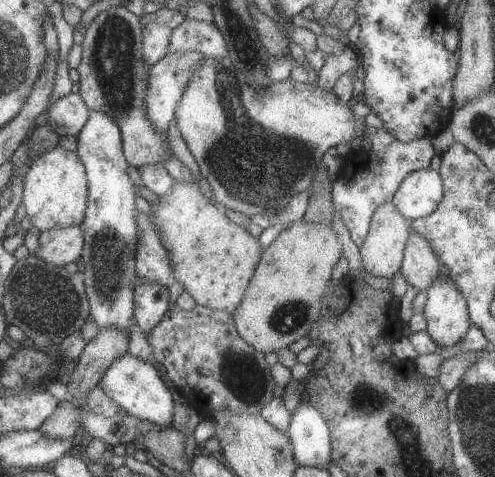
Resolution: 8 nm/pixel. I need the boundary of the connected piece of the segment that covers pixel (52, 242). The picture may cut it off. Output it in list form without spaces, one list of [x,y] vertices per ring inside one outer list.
[[[79,225],[53,228],[41,233],[36,256],[55,264],[57,268],[63,268],[79,260],[85,242],[84,232]]]

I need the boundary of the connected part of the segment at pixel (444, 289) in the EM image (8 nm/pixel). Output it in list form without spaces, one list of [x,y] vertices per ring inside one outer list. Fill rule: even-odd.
[[[442,271],[440,276],[433,278],[431,286],[425,290],[425,306],[423,306],[422,316],[426,323],[425,331],[429,334],[429,338],[437,344],[437,346],[447,348],[454,346],[457,342],[464,339],[467,333],[470,319],[468,318],[467,306],[463,294],[459,292],[459,288],[455,288],[455,282]]]

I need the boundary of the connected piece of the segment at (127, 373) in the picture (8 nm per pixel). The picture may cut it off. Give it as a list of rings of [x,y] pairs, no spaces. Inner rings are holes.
[[[129,353],[123,354],[123,357],[115,361],[106,371],[98,386],[126,414],[161,429],[172,426],[173,407],[178,399],[173,391],[165,386],[155,368],[149,363],[139,360]]]

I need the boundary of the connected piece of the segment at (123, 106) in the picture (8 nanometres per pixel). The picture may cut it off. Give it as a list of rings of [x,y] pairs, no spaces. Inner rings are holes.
[[[121,5],[110,6],[87,25],[80,46],[78,94],[90,112],[109,114],[118,124],[127,163],[136,170],[143,170],[143,166],[164,165],[169,158],[175,158],[168,144],[173,130],[155,132],[145,114],[145,90],[151,66],[143,62],[141,19]]]

